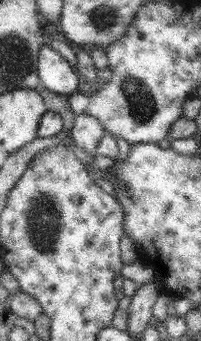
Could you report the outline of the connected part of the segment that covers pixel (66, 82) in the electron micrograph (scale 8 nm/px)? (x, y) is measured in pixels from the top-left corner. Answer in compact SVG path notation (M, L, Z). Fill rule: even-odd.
M52 46L42 49L39 71L42 86L52 92L70 96L82 90L83 81L79 79L73 65Z

